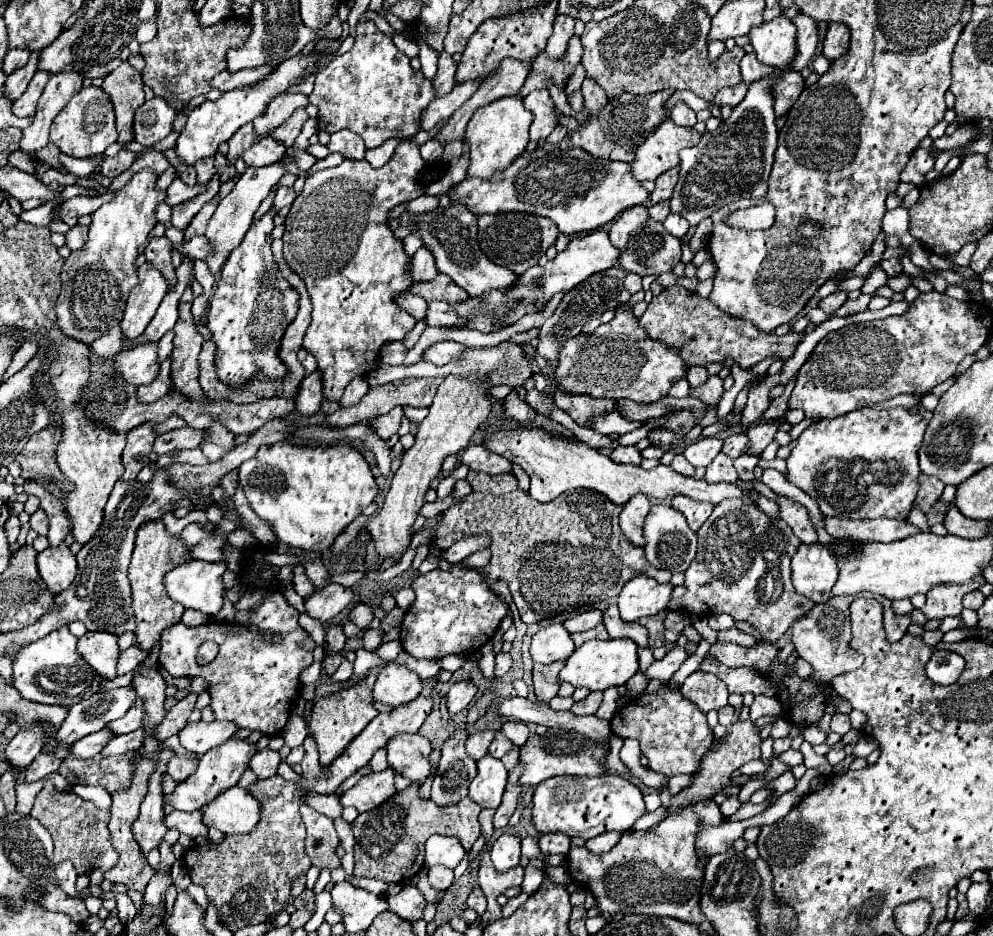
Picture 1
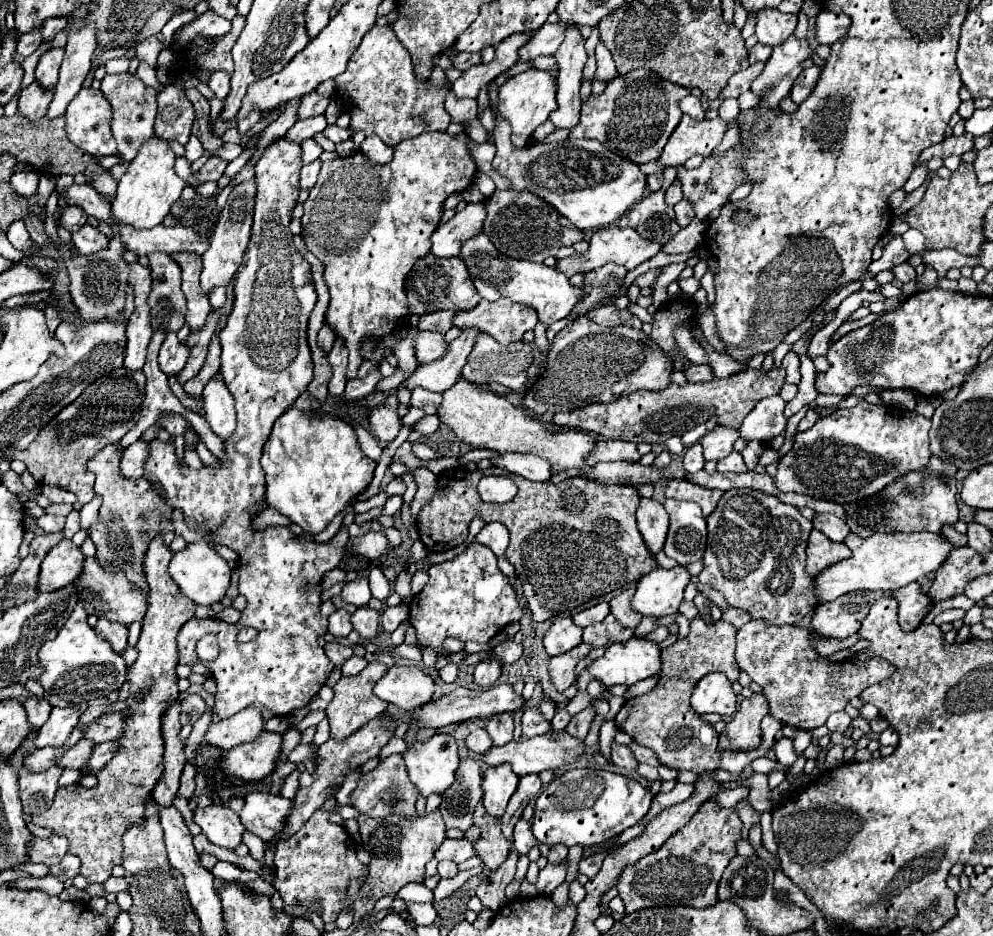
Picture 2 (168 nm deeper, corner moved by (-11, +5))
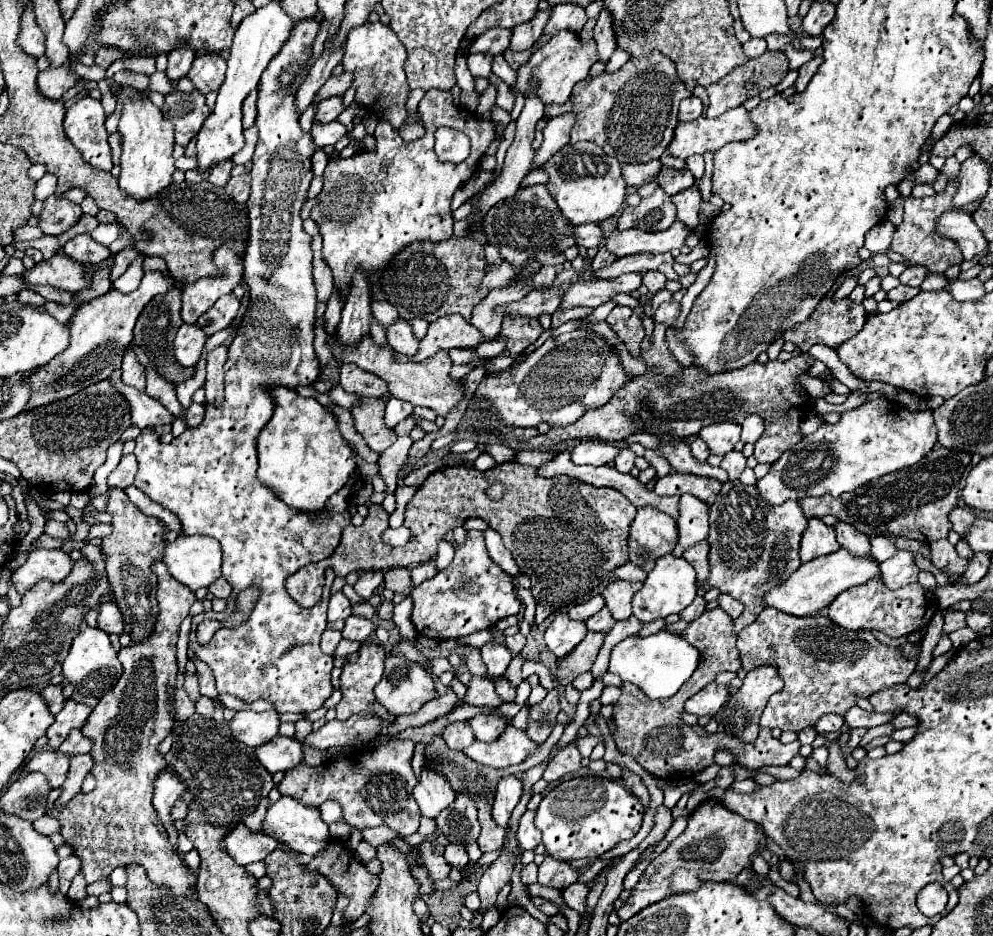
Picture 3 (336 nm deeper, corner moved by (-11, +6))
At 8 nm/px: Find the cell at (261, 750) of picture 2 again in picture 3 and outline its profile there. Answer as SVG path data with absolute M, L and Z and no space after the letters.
M278 735L272 741L268 741L266 745L258 747L256 757L270 773L288 771L288 769L300 765L300 761L302 761L302 745L296 739Z

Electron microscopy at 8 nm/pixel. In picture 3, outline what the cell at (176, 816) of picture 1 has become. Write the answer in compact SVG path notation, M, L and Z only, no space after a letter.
M238 825L230 835L224 837L222 845L238 865L248 865L266 859L266 855L278 847L278 841L264 833L254 833L246 825Z

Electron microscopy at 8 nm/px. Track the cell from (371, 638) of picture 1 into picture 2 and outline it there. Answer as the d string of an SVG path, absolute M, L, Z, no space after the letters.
M406 604L386 608L380 616L380 624L382 624L384 632L388 632L388 634L392 634L404 620L408 620L408 606Z

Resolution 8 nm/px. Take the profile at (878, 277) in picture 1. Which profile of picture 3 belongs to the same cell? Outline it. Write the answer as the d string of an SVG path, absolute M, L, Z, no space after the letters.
M898 285L896 289L888 291L888 297L890 297L890 301L894 301L894 303L904 303L904 301L912 299L912 297L914 297L918 291L920 291L918 287L906 287L906 285Z

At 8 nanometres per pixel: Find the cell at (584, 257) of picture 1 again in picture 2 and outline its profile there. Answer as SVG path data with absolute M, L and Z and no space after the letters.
M612 224L612 226L608 226L608 228L600 228L600 230L596 230L596 232L592 234L588 252L584 252L584 254L574 252L570 258L558 260L558 270L560 270L562 274L566 274L568 278L572 278L574 274L586 274L586 272L590 272L590 270L594 270L594 268L600 268L600 266L608 264L608 262L622 264L622 266L626 266L628 270L634 270L638 264L642 264L642 262L650 260L654 254L658 254L658 250L660 250L660 244L658 244L658 242L650 242L650 240L640 238L640 236L636 234L636 230L632 230L632 228L620 230L618 226Z

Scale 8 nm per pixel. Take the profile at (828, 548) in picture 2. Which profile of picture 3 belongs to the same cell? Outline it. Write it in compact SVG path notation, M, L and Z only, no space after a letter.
M816 517L808 519L808 527L804 529L802 539L800 539L800 559L802 559L802 563L812 561L812 559L822 557L822 555L828 555L828 553L834 553L838 549L840 549L840 545L836 541L834 527L824 525Z

